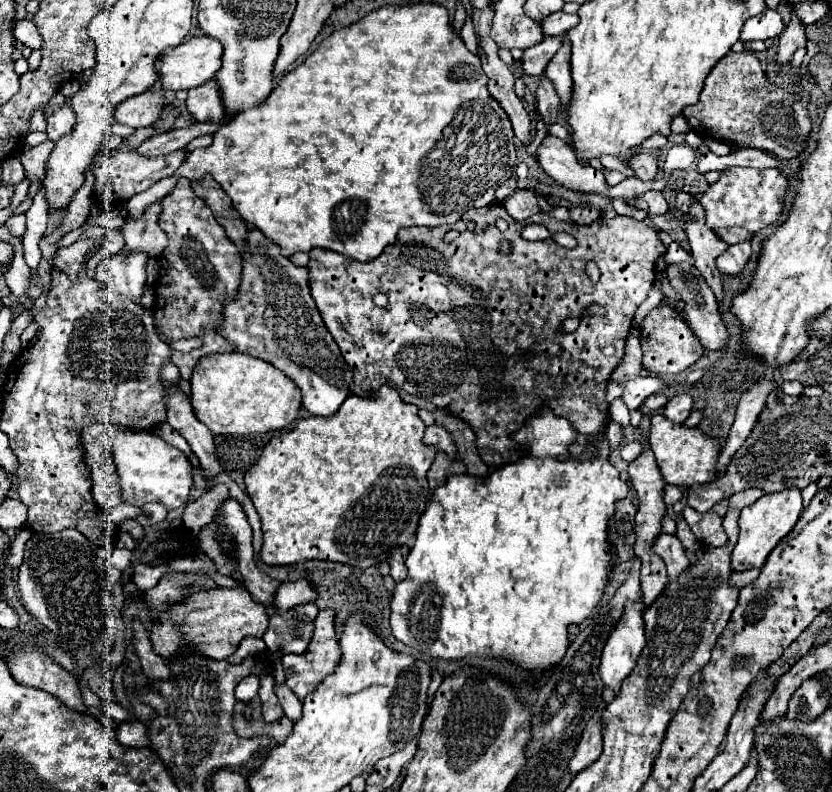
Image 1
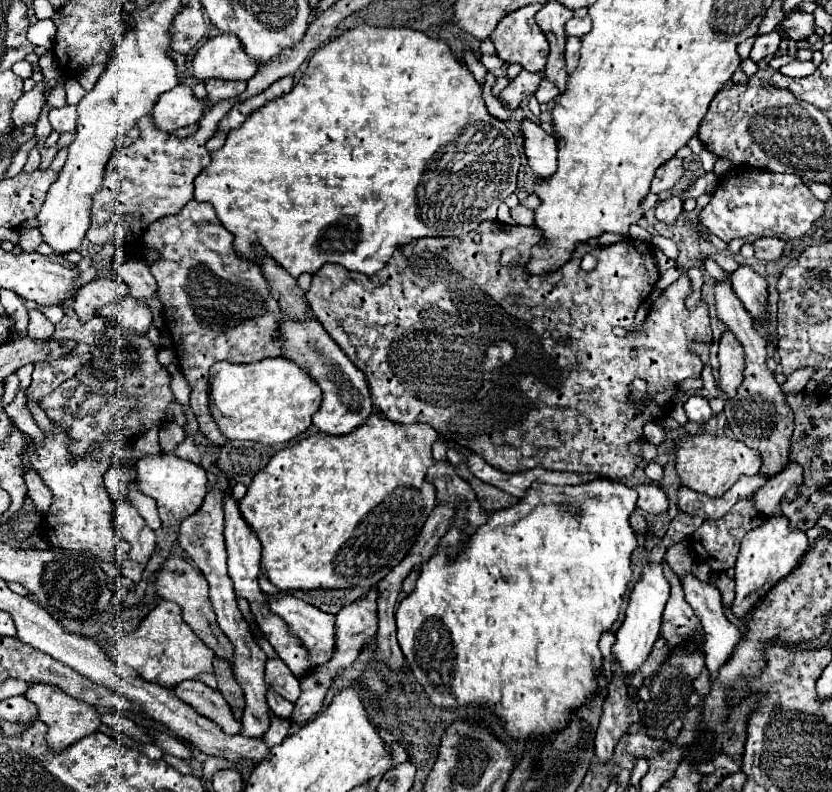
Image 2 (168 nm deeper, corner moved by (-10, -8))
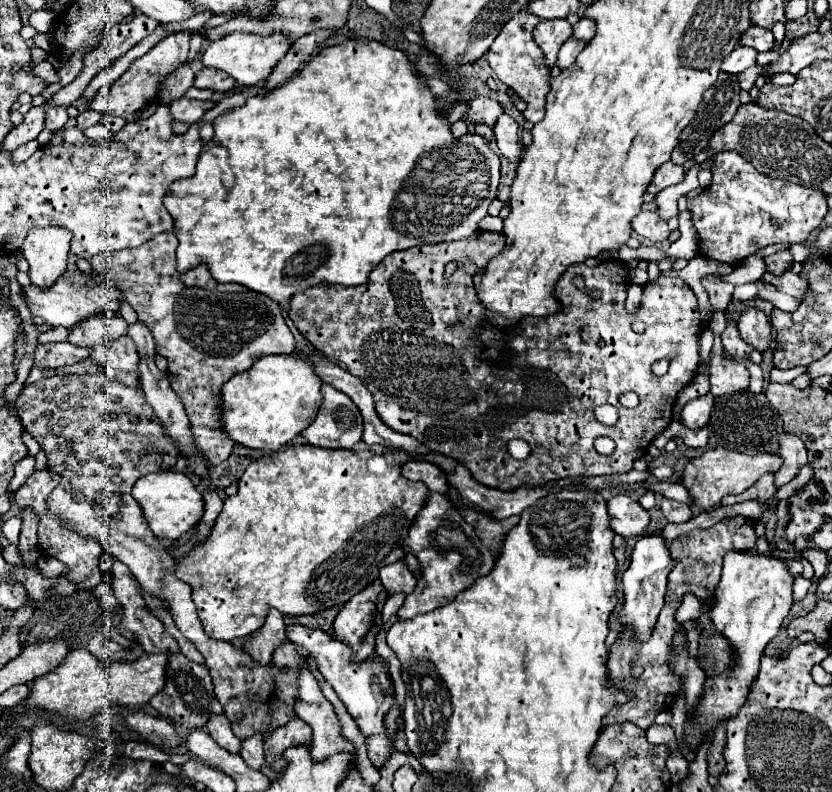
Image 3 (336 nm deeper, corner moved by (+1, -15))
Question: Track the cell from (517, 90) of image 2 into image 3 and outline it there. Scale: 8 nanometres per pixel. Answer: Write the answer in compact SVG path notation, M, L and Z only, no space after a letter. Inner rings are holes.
M474 98L474 100L468 102L468 110L462 116L462 120L466 124L486 124L486 126L492 126L502 112L504 112L504 108L496 100Z

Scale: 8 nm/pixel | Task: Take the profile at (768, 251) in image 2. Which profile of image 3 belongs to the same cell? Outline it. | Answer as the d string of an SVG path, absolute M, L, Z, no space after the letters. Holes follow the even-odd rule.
M784 250L784 252L776 252L772 256L766 256L766 266L768 272L772 272L774 276L782 276L786 270L792 268L792 252Z

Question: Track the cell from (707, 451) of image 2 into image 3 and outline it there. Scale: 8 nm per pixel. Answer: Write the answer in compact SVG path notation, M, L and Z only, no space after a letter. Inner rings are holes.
M714 448L704 452L700 458L694 458L686 464L684 474L682 474L682 484L690 490L694 504L702 510L710 510L716 508L720 504L720 500L728 494L742 494L746 488L750 488L752 484L756 484L760 480L762 474L766 472L776 472L782 466L782 458L778 454L742 454L742 452L732 452L726 448Z

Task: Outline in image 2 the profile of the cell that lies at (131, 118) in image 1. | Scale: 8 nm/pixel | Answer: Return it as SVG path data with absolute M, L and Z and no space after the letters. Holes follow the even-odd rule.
M177 85L175 89L159 95L159 101L153 107L151 121L163 133L173 133L179 127L197 123L203 115L205 103L195 99L191 87Z

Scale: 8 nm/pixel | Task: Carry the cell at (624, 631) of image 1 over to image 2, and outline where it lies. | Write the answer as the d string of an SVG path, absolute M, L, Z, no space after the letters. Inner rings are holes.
M645 565L641 579L637 581L637 585L631 591L627 617L617 631L615 645L613 645L613 655L625 673L637 671L643 665L643 661L649 657L653 643L659 637L659 621L661 621L667 597L669 597L669 583L661 573L661 565Z

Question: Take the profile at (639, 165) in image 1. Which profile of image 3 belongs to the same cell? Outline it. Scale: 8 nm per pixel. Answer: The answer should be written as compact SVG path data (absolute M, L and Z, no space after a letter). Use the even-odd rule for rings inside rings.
M666 162L666 164L654 174L654 180L652 180L652 184L648 186L648 192L656 196L656 194L658 194L660 190L664 190L666 186L672 186L672 184L682 182L682 180L684 180L684 174L686 174L684 166L678 166L678 164L674 164L674 162Z

